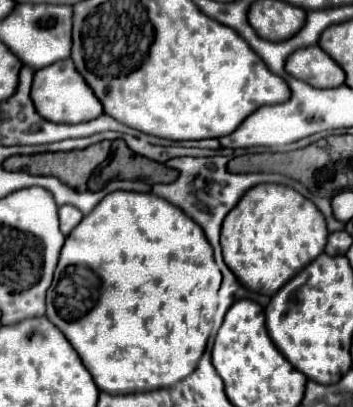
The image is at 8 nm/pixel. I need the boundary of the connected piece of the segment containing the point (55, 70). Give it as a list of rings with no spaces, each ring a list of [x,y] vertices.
[[[70,59],[58,61],[54,65],[48,65],[40,71],[34,73],[34,83],[32,83],[32,103],[36,111],[52,123],[82,123],[96,119],[102,113],[102,103],[98,103],[96,95],[86,87],[86,81],[78,71],[74,71],[74,63]]]

